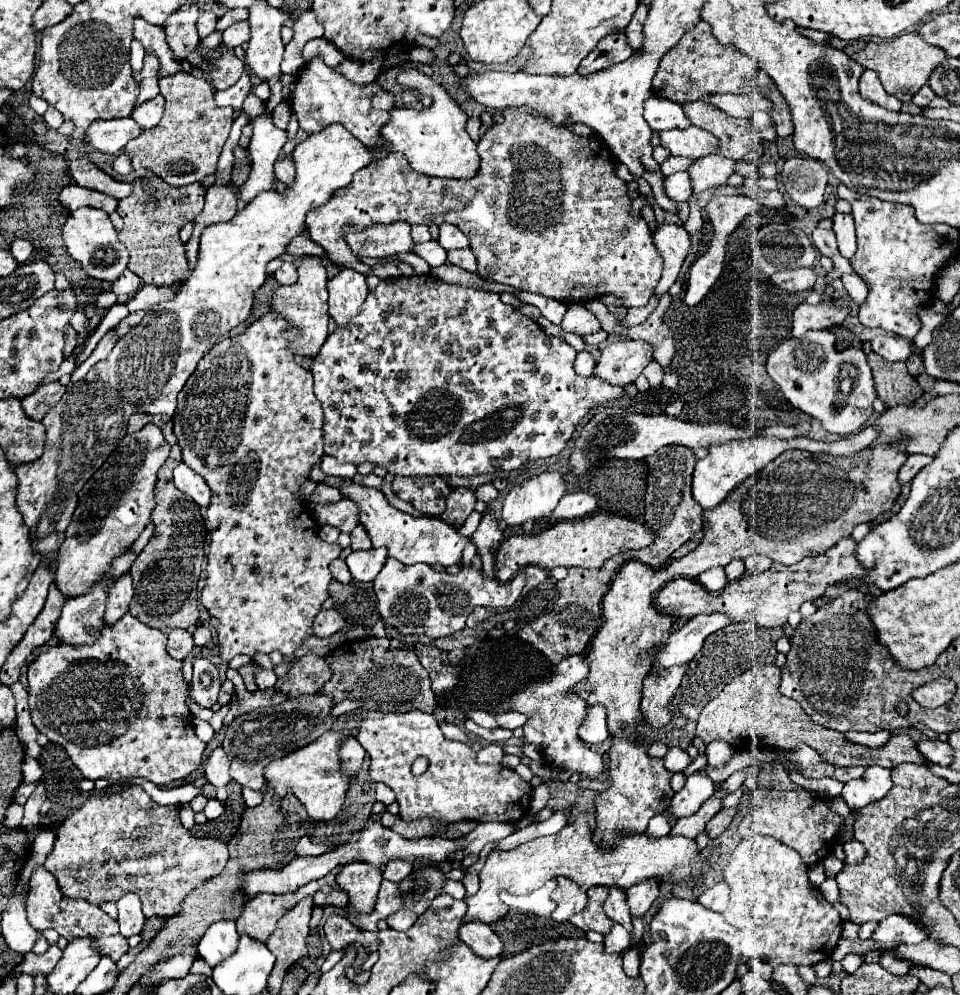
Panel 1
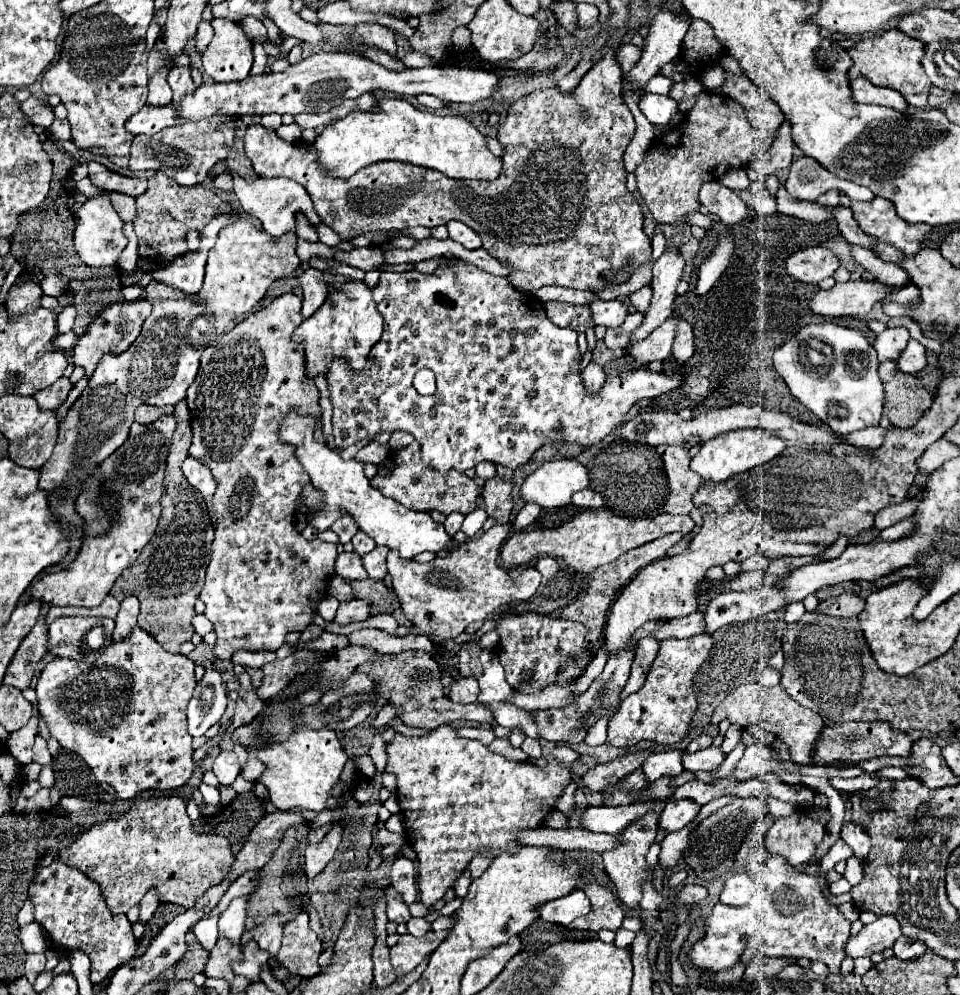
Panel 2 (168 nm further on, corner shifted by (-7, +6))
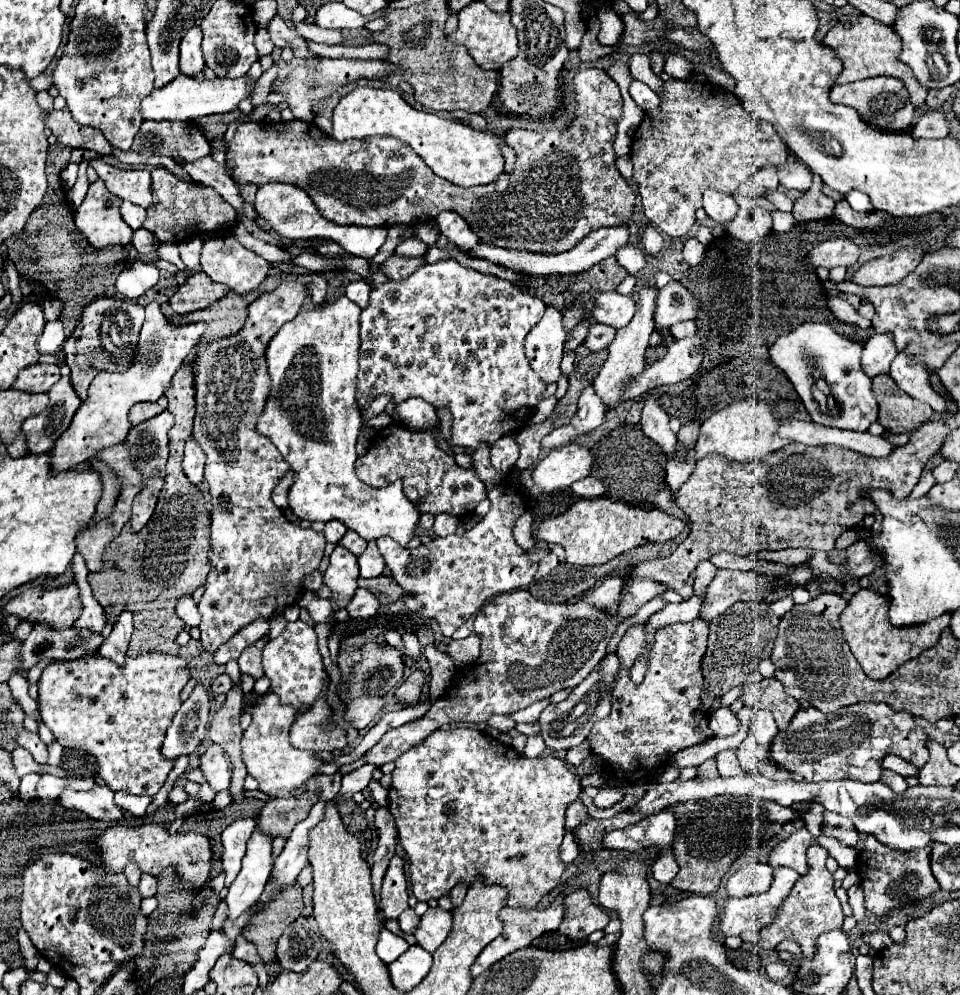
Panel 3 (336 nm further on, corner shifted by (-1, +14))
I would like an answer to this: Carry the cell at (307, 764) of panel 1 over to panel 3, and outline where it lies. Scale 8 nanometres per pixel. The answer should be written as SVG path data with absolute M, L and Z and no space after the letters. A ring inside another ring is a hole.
M274 692L264 694L250 710L252 722L242 736L242 760L248 768L248 774L258 780L260 792L272 798L286 798L294 788L302 786L316 770L322 766L320 760L314 758L308 750L296 750L288 744L288 730L294 724L294 710L290 706L282 706Z

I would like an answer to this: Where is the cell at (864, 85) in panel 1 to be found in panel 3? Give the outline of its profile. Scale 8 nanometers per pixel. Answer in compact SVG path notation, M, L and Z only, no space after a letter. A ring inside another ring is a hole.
M878 76L878 78L866 78L858 82L850 82L844 86L834 86L830 90L830 100L834 104L844 104L856 108L858 116L866 124L874 124L876 128L884 128L884 132L904 132L912 128L914 124L914 104L908 100L908 90L898 78Z

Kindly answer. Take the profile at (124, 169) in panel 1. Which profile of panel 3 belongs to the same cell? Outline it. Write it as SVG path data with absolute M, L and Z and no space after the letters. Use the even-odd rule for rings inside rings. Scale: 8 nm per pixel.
M68 108L52 110L50 116L48 116L46 126L52 130L52 134L56 136L58 144L62 144L62 146L86 148L86 150L94 150L98 154L110 154L112 152L112 146L104 138L104 134L98 128L80 126L72 118Z

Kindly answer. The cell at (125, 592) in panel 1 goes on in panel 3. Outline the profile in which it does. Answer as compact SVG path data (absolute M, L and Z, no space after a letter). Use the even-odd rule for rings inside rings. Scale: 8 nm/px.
M122 612L118 622L112 628L112 634L108 638L104 638L102 646L98 648L98 654L108 658L108 660L114 660L120 666L124 666L130 634L132 634L132 614L130 612Z

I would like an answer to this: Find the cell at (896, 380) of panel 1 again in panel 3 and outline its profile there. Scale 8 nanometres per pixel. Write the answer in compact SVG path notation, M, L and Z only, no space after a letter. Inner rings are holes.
M876 376L872 380L872 390L880 406L878 422L892 434L912 434L934 414L928 404L922 404L900 392L890 376Z

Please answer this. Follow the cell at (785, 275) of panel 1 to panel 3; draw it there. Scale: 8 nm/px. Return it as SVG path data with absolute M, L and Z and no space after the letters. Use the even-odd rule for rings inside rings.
M836 238L836 240L826 240L818 248L814 248L808 256L808 262L824 268L834 268L834 266L850 268L860 258L860 252L862 252L860 246L856 246L852 240Z

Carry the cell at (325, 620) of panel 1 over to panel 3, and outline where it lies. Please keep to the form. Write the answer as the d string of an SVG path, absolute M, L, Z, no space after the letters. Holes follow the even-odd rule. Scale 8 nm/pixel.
M358 588L356 596L350 600L346 610L352 618L372 618L378 612L378 608L380 608L378 596L374 596L372 592L364 588Z

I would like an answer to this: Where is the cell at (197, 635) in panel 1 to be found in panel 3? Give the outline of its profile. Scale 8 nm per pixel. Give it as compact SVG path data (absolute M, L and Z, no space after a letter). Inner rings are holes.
M182 596L176 604L176 612L178 616L188 624L188 626L198 626L200 624L200 612L196 602L192 600L192 596Z

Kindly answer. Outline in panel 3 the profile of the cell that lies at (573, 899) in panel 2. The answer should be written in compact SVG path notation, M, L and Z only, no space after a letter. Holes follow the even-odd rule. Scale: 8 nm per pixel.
M564 894L558 896L558 898L556 898L548 908L544 908L544 910L538 910L538 908L530 908L530 910L504 908L504 910L500 912L500 918L504 918L504 930L502 930L502 934L500 934L494 942L490 942L490 944L482 950L482 954L476 958L476 962L474 962L474 966L472 966L472 976L482 974L488 966L492 966L494 962L502 960L504 956L512 954L512 952L516 952L516 950L520 950L520 948L528 948L528 946L532 944L532 940L536 940L538 936L542 936L542 934L546 934L546 932L556 932L558 926L560 926L560 920L562 920L562 916L564 916L562 900L564 900Z

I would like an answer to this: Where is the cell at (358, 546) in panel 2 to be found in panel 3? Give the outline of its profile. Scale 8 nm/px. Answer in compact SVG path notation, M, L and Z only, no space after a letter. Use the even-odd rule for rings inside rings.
M348 530L348 532L344 534L344 538L340 540L340 546L344 546L346 550L350 550L352 554L360 556L360 554L366 550L366 540L362 540L362 538L360 538L356 532Z

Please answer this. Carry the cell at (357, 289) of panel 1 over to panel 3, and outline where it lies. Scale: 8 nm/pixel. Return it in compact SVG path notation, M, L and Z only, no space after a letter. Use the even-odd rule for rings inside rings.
M340 296L332 304L300 312L280 328L264 354L272 386L256 432L272 438L296 474L288 506L300 520L340 520L368 542L390 536L406 546L416 534L420 512L406 500L400 480L376 490L360 482L354 470L354 446L362 428L356 408L360 312L354 302Z

